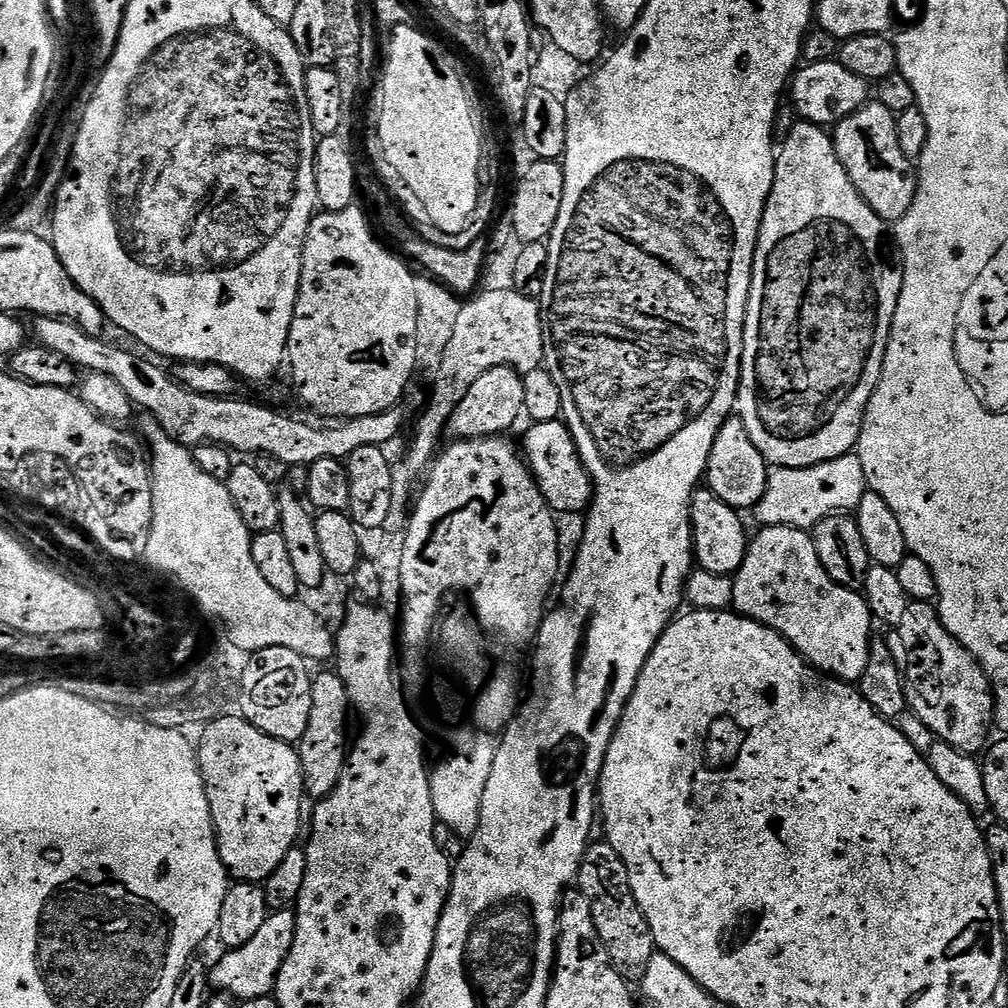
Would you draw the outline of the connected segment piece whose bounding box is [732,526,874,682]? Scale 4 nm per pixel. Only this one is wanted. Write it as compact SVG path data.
M764 526L759 530L757 536L755 533L751 537L746 558L734 573L732 608L786 638L816 671L836 680L858 682L862 674L866 674L866 662L870 662L870 646L874 639L872 612L863 595L855 588L834 582L830 574L826 574L822 562L818 562L818 550L814 550L812 537L805 529Z

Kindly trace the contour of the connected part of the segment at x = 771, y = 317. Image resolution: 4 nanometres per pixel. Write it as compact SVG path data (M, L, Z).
M797 122L788 132L784 145L779 145L776 154L774 186L768 195L768 205L762 218L760 240L756 243L756 257L752 267L752 289L748 299L748 309L744 319L744 349L740 367L740 395L738 414L750 434L750 442L758 446L769 465L778 468L805 468L818 466L822 462L842 458L851 453L860 442L860 431L864 421L864 411L882 378L882 362L886 358L886 346L894 322L894 314L900 297L900 287L904 281L898 267L898 256L894 251L886 221L878 218L874 210L860 197L854 182L846 174L836 153L836 141L823 127L807 122Z

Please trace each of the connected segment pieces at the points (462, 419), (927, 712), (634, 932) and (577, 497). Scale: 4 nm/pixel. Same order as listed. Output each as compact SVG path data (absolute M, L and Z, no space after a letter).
M502 365L497 368L486 370L480 378L475 379L474 386L466 393L466 398L458 403L458 408L454 410L453 416L448 422L447 431L456 440L482 440L490 436L503 437L508 431L519 422L520 416L525 415L524 411L524 378L514 369Z
M925 601L909 603L905 617L889 632L891 634L888 634L886 639L891 653L898 662L900 672L904 675L911 713L915 713L919 720L937 735L936 738L941 743L962 750L968 755L979 755L987 747L995 723L995 696L988 675L982 670L980 664L942 626L939 611L931 603Z
M606 842L589 843L580 863L578 877L579 891L590 902L594 914L594 926L606 946L606 954L610 954L610 962L618 970L618 974L629 982L643 981L646 966L650 966L650 958L658 950L650 926L634 898L634 890L630 886L630 874L614 846Z
M559 419L541 424L533 423L531 427L532 429L524 436L522 455L531 468L532 477L535 478L546 502L557 514L580 511L583 513L592 502L592 480L584 469L584 463L578 454L578 446L567 424L563 419Z

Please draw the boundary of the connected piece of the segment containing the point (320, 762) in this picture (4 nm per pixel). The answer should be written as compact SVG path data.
M334 670L315 673L312 676L310 722L306 722L306 734L302 734L298 742L300 765L304 775L304 791L313 801L324 799L338 786L338 778L342 778L344 759L348 757L346 741L349 736L348 691L342 678Z

